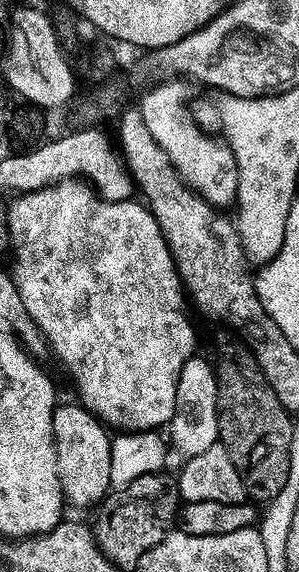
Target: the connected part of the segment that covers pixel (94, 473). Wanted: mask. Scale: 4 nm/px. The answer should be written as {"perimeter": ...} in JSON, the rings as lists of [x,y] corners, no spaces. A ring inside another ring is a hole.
{"perimeter":[[[77,402],[66,403],[54,408],[54,448],[56,449],[56,469],[62,486],[62,497],[74,507],[97,508],[110,494],[111,436],[100,422],[99,416]]]}

